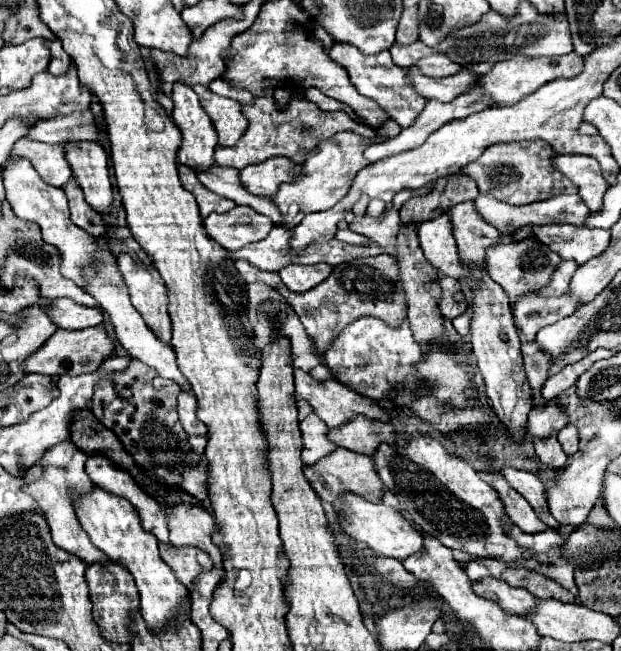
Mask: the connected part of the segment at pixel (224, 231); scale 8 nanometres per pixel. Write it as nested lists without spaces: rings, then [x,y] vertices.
[[[234,207],[228,213],[212,213],[204,217],[204,227],[214,241],[218,241],[224,249],[234,251],[264,239],[274,223],[270,217],[264,217],[250,207]]]

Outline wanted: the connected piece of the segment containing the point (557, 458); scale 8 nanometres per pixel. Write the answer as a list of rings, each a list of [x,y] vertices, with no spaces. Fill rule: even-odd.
[[[556,433],[550,435],[550,437],[544,439],[544,441],[536,441],[534,447],[536,447],[536,455],[540,457],[540,461],[542,461],[546,467],[562,469],[562,467],[568,463],[566,453],[562,451],[560,443],[556,441]]]

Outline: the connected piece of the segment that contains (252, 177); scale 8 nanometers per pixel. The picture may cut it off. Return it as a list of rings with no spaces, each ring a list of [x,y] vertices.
[[[270,157],[268,161],[246,165],[240,169],[240,181],[252,195],[274,195],[278,185],[284,181],[292,181],[292,173],[298,171],[298,165],[294,165],[286,157]]]

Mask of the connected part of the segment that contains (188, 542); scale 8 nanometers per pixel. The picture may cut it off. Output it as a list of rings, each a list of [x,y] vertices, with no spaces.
[[[176,505],[164,507],[170,525],[170,543],[176,547],[200,547],[206,551],[216,569],[222,569],[222,555],[220,549],[212,543],[214,533],[214,517],[206,509],[190,507],[190,505]]]

